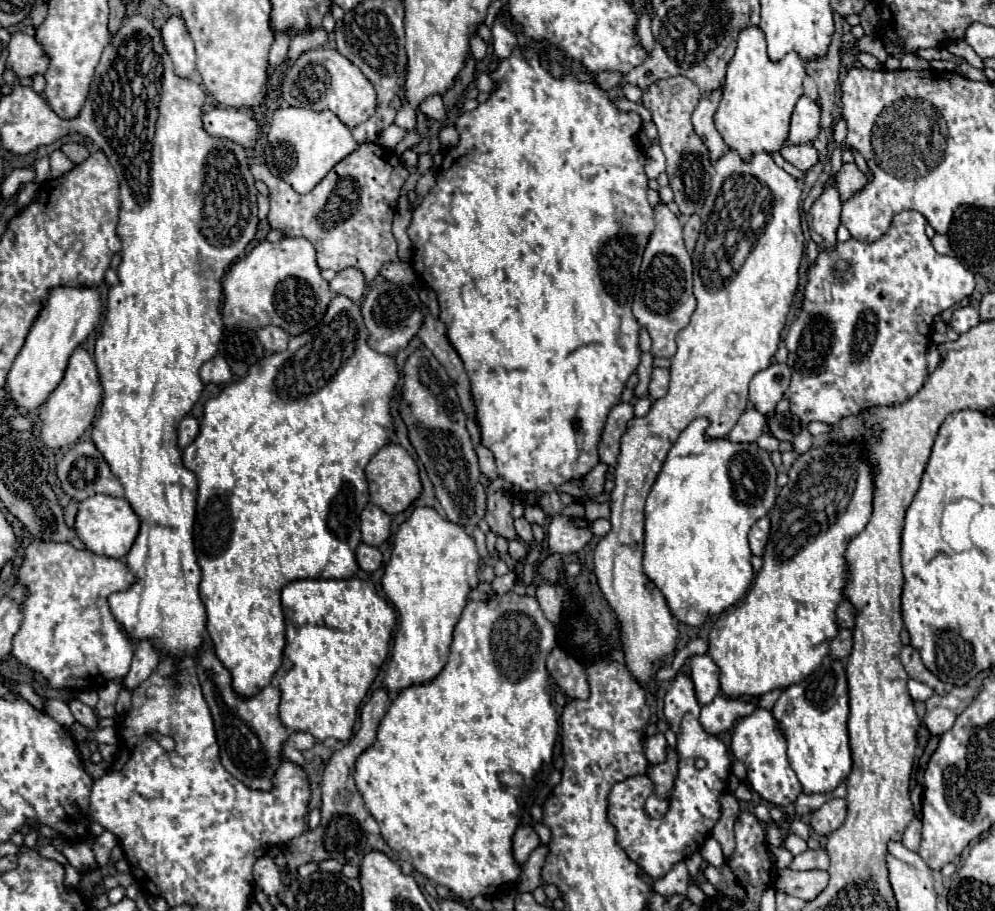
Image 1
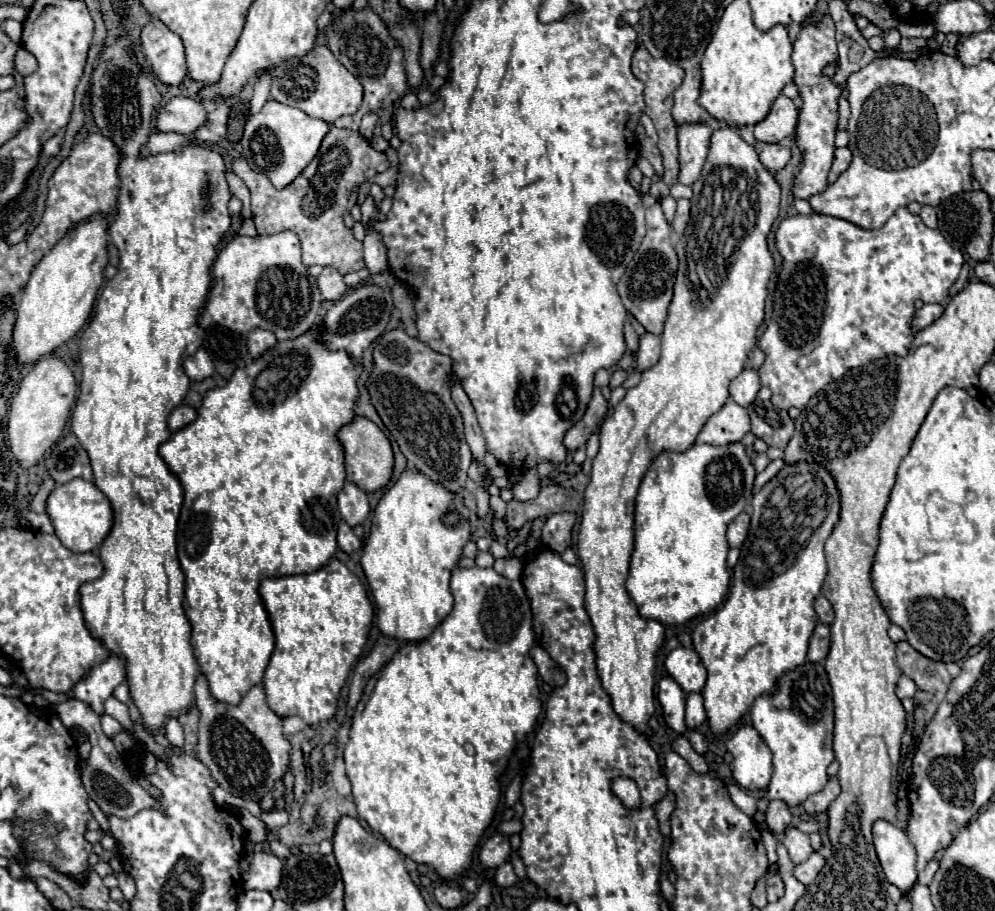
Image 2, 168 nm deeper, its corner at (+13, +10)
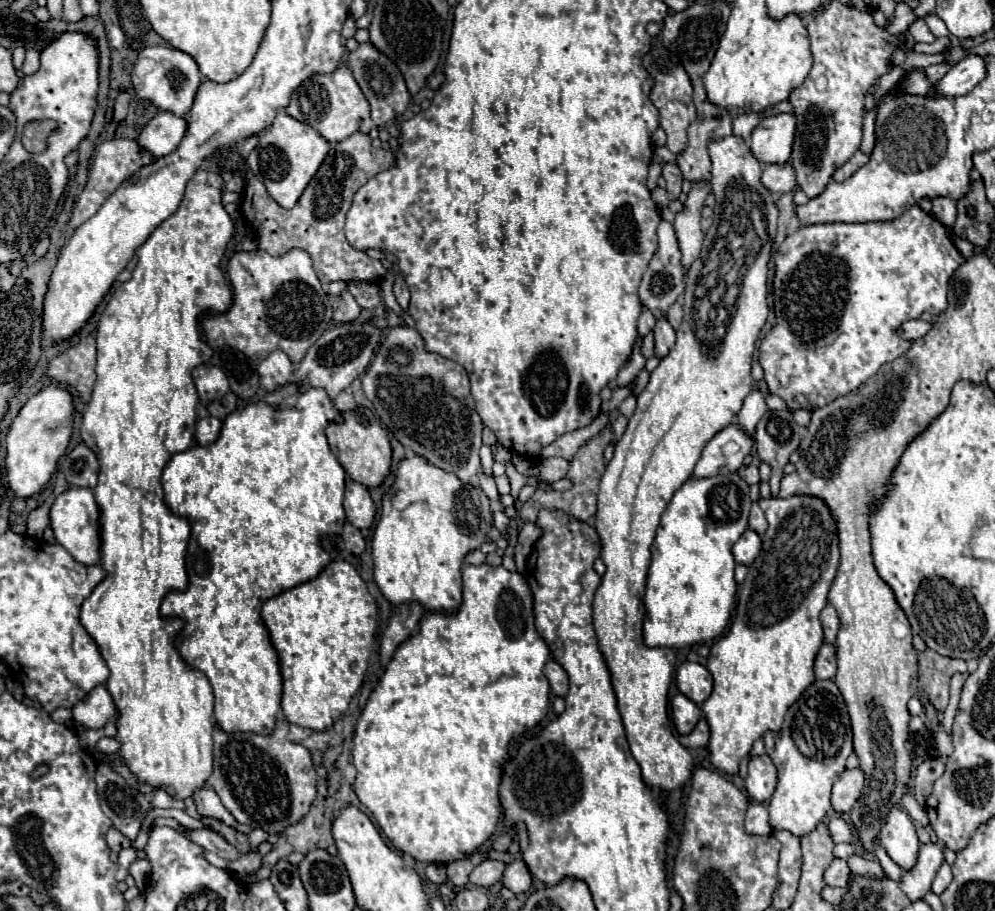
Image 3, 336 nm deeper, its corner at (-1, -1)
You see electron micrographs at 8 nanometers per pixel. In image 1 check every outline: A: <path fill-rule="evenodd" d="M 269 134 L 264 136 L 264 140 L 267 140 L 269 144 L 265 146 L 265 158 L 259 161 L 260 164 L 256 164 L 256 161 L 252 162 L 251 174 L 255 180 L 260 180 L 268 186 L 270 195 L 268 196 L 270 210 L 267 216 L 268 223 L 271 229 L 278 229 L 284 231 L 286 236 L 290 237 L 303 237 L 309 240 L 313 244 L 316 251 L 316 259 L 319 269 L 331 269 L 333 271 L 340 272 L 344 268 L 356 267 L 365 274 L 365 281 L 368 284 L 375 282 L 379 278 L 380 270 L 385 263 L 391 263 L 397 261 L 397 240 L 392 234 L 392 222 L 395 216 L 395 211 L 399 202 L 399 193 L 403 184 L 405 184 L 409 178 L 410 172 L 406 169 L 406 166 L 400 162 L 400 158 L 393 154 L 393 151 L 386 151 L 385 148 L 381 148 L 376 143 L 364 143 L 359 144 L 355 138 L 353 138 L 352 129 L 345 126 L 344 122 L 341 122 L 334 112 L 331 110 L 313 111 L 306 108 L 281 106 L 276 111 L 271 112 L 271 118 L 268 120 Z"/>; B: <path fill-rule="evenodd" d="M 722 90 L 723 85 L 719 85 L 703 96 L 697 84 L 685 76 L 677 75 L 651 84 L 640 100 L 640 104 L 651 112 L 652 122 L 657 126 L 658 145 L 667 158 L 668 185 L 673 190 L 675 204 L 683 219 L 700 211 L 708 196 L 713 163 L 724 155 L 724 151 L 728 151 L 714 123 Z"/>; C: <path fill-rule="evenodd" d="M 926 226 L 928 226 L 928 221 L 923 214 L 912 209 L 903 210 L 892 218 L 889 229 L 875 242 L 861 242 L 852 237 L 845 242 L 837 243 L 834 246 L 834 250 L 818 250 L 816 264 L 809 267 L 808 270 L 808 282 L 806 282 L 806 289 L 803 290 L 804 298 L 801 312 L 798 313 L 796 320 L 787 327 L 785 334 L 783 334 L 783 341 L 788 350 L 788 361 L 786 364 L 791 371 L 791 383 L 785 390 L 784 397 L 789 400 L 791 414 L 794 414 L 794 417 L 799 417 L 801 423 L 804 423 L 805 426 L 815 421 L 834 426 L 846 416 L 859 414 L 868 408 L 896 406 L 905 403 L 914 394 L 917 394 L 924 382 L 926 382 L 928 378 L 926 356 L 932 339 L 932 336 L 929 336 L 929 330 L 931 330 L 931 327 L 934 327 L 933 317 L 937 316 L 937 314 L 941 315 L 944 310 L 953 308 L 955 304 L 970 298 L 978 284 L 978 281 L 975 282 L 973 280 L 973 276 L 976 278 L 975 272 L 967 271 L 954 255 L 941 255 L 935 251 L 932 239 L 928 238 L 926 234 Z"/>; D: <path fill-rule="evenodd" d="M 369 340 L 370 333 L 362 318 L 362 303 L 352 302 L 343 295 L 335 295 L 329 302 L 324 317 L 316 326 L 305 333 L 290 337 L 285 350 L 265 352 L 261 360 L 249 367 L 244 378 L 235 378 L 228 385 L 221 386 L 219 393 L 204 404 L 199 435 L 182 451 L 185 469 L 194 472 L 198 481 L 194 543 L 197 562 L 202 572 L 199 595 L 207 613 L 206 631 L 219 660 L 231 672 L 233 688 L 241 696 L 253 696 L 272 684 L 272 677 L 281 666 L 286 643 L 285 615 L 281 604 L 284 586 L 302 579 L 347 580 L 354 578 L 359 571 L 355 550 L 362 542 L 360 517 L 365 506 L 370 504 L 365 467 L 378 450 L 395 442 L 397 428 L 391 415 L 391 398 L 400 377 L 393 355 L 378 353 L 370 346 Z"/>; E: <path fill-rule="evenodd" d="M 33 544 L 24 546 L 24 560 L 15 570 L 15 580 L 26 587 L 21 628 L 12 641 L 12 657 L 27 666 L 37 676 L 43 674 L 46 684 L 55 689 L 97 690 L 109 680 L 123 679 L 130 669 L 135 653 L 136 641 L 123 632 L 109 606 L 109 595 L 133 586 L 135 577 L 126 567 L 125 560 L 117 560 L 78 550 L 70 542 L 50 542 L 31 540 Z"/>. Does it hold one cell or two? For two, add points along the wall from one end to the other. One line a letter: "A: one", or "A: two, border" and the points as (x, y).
A: two, border (360, 145), (341, 159), (305, 193), (299, 193), (281, 177), (273, 174), (262, 161)
B: two, border (702, 95), (692, 111), (690, 120), (694, 132), (706, 146), (712, 163)
C: one
D: one
E: one

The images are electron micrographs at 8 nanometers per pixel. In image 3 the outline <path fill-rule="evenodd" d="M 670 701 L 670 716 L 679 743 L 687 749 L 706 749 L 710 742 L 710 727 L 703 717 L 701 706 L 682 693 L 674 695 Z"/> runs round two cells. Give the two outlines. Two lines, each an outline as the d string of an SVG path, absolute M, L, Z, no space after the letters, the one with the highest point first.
M678 693L670 700L670 716L673 727L678 736L688 735L694 730L698 720L702 718L701 706L688 699L686 695Z
M702 716L694 730L688 735L678 736L679 743L684 748L692 748L695 750L704 750L707 748L708 742L710 742L710 727L706 719Z

